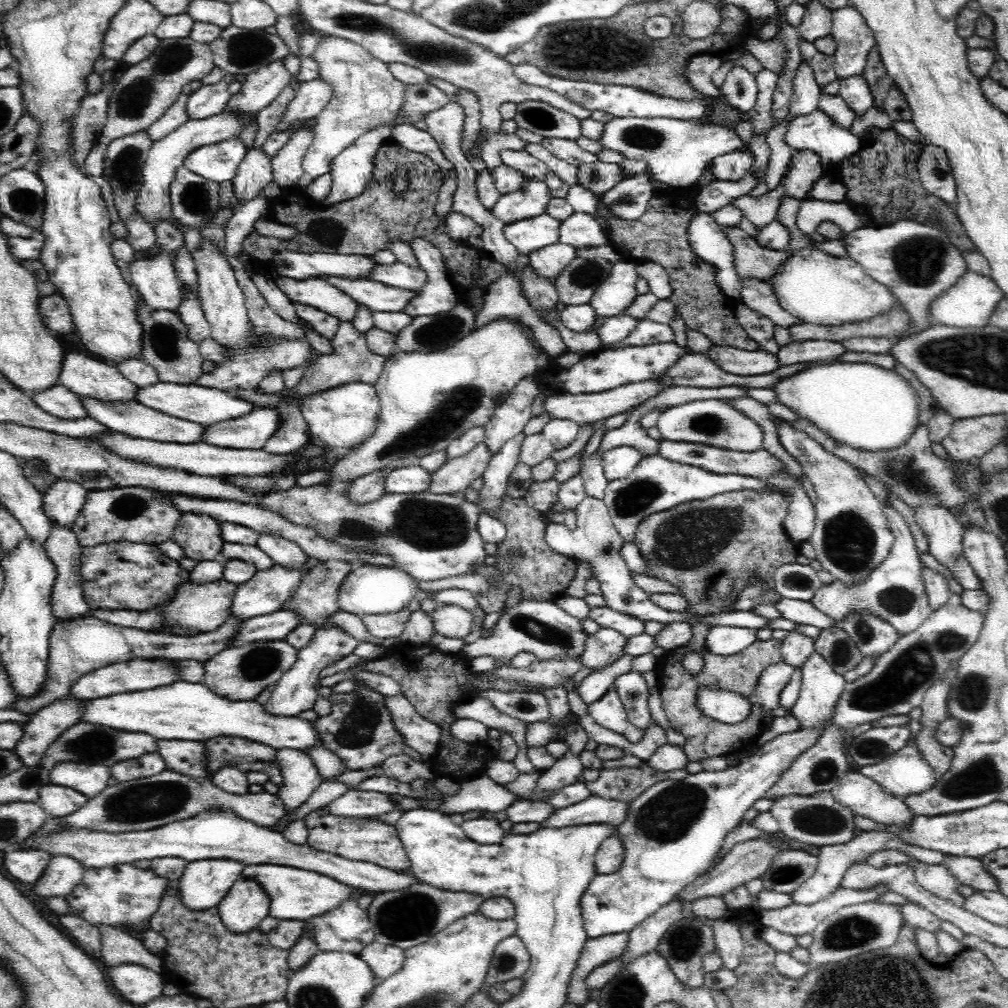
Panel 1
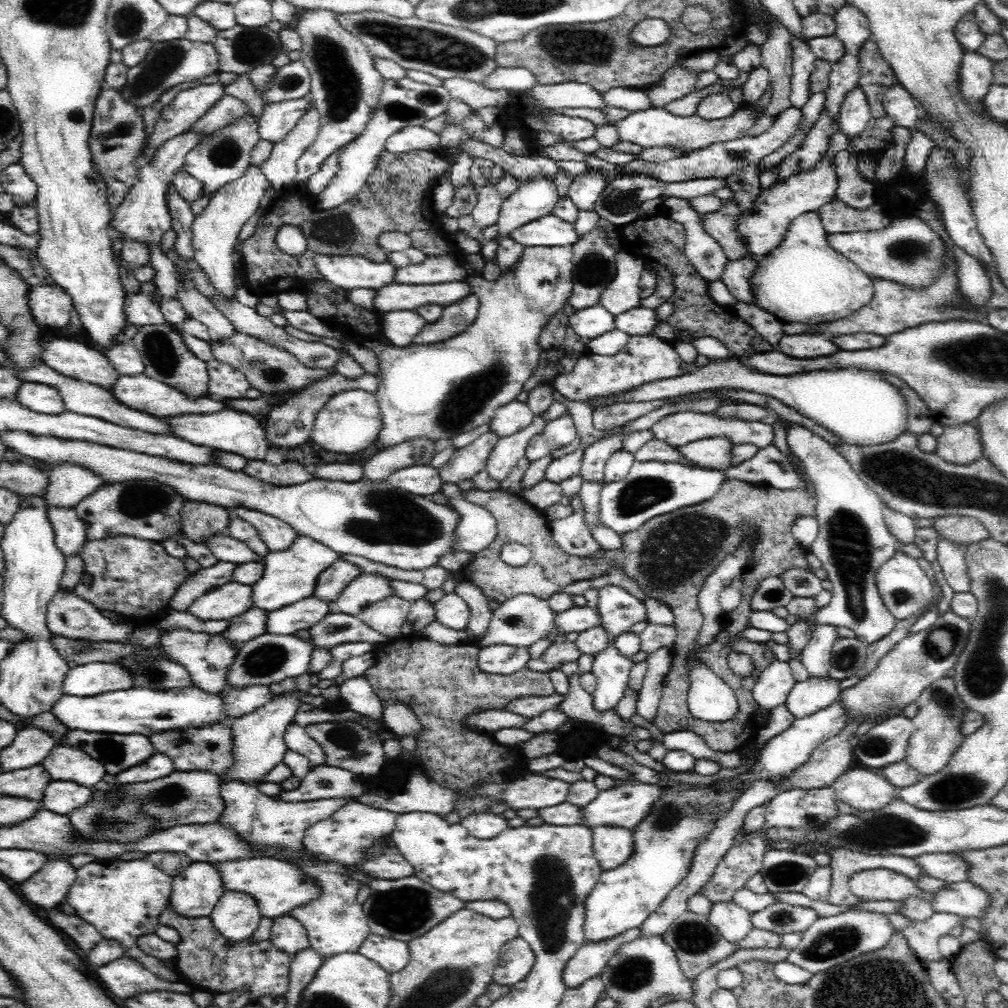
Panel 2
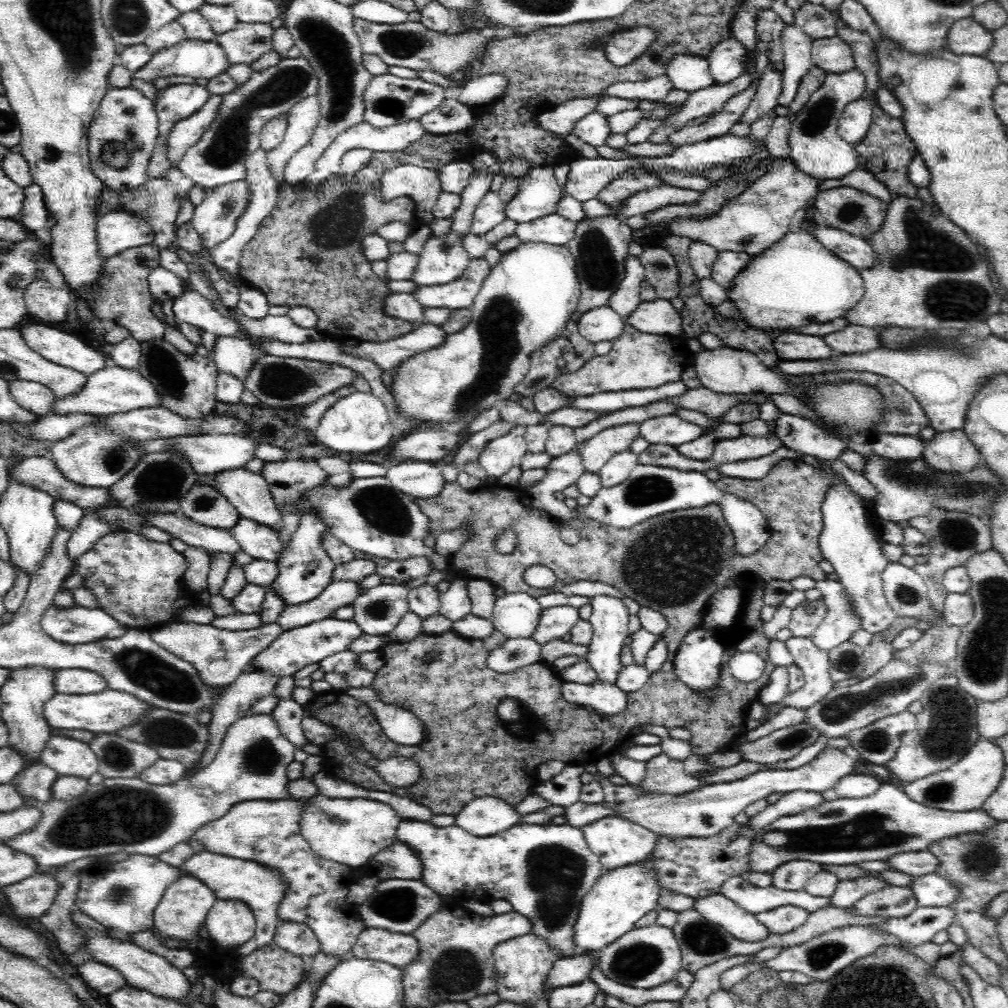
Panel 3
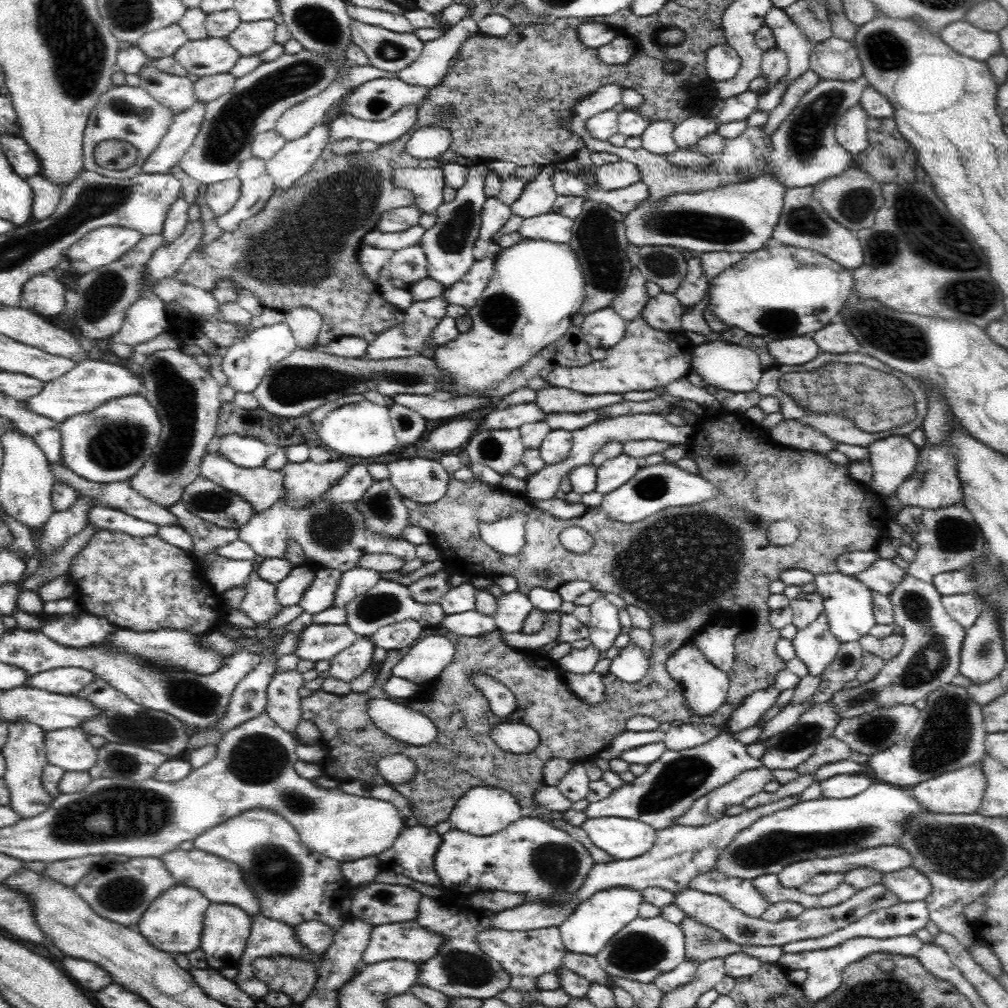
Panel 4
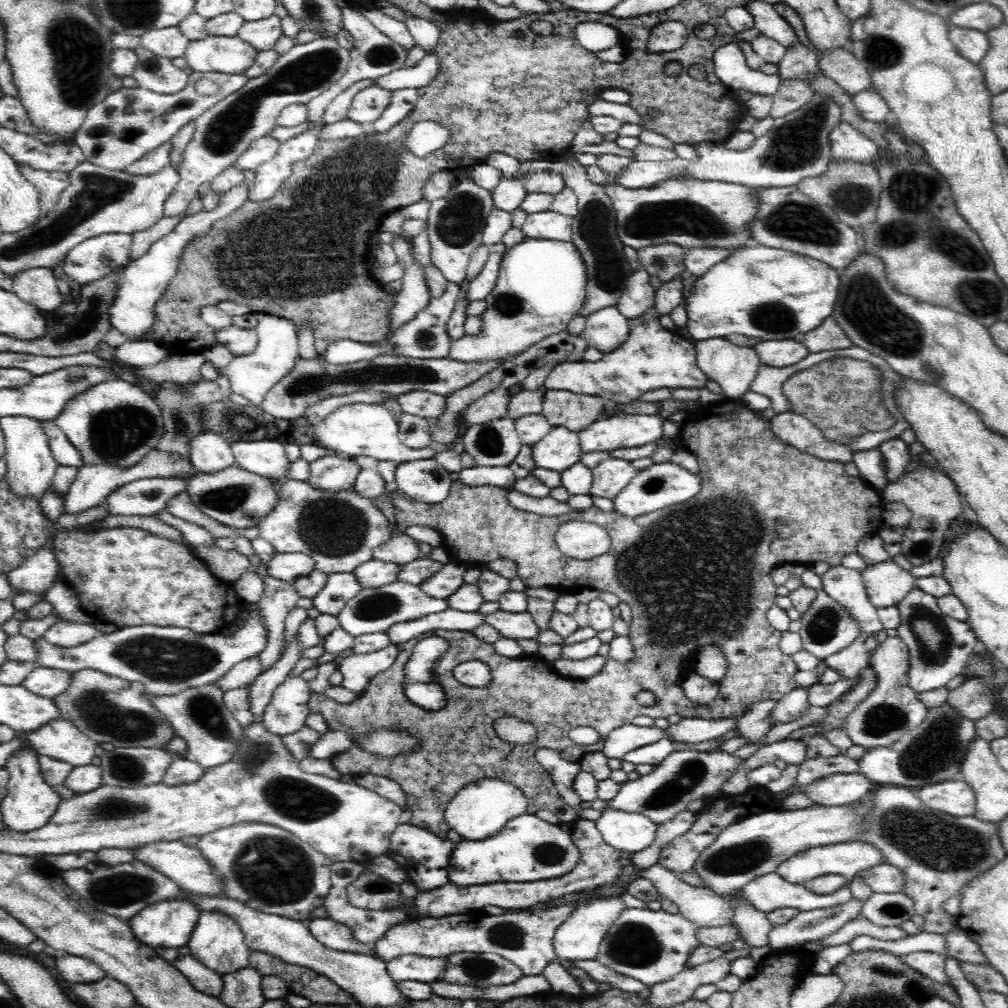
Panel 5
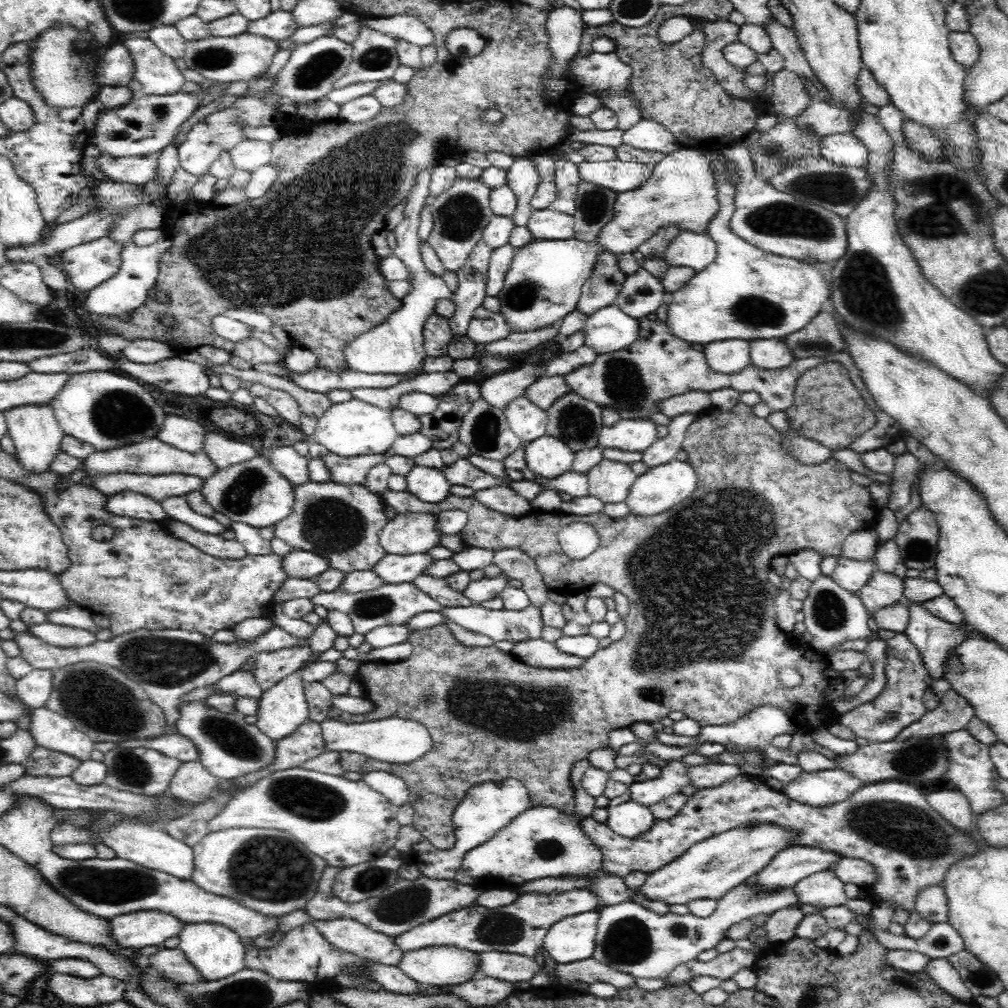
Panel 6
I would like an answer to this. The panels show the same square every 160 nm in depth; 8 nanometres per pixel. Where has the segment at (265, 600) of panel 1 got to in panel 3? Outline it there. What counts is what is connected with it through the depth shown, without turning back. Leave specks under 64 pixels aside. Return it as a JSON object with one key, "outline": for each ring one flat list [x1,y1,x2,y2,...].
{"outline":[[306,514,301,516,298,527,290,534,288,544,280,545,278,560,275,560,278,576,268,587,285,605,297,605,314,600,314,597,330,583,335,564,322,546,324,533,324,524,317,514]]}

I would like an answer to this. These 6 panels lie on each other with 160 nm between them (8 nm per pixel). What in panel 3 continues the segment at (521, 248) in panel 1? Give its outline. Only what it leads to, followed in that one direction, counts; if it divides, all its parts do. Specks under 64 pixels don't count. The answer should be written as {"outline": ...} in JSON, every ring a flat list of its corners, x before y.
{"outline":[[554,212,529,223,517,224,514,235,521,243,567,246,576,236,576,227,577,222,572,222]]}

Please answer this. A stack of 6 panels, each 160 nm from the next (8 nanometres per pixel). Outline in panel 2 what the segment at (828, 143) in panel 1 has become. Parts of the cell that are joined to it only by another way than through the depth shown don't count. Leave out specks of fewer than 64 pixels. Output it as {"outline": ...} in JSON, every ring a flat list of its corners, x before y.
{"outline":[[789,106,782,110,780,114,777,114,774,124,760,136,746,135,728,142,714,143,706,148,661,163,648,163,634,159,632,162,623,165,623,174,644,175,665,183,684,182,684,180,694,180,696,178,726,179,746,168,746,166,757,165,764,156,768,156,782,148,799,131,802,117,802,111,799,108]]}

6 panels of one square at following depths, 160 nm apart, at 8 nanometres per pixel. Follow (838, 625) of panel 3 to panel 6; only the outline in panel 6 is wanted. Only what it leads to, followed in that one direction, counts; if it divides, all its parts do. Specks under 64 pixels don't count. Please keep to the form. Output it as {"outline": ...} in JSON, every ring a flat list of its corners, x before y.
{"outline":[[842,557,838,565,830,575,830,579,840,587,854,595,858,595,860,589,868,582,870,574,876,566,872,561,856,561]]}

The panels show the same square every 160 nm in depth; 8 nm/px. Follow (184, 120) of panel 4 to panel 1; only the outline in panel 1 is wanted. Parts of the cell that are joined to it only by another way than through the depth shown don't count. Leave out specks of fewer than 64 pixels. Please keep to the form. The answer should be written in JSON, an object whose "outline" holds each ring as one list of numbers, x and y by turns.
{"outline":[[278,58,247,75,240,92,230,97,225,110,258,112,266,108,292,80,283,58]]}

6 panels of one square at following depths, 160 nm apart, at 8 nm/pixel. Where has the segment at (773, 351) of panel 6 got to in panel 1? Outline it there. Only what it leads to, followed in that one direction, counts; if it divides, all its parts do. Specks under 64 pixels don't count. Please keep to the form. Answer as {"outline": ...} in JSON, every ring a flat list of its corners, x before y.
{"outline":[[813,340,801,343,792,341,780,347,775,355,778,365,804,367,807,364,798,364,798,362,832,362,844,352,846,352,844,346,838,342]]}

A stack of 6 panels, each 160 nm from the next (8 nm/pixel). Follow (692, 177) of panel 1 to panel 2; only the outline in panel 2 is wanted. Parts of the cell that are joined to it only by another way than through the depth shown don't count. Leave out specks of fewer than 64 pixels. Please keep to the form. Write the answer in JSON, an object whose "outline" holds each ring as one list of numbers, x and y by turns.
{"outline":[[750,105,740,108,733,115,720,120,704,120,698,115,676,116,664,107,654,107,642,112,630,113,614,125,618,131,618,138,622,142,638,144,644,150,654,147,678,149,680,151,678,156,682,156,714,143,728,142,746,136,748,128,755,122,754,113,750,113,747,107,749,108]]}

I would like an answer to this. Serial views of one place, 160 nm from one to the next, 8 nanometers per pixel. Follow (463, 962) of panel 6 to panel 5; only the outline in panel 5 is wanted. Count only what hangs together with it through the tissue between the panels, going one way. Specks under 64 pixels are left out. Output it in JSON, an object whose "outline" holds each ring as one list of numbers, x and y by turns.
{"outline":[[402,955,386,963,388,975,395,982,416,981,433,983,446,968,446,959]]}

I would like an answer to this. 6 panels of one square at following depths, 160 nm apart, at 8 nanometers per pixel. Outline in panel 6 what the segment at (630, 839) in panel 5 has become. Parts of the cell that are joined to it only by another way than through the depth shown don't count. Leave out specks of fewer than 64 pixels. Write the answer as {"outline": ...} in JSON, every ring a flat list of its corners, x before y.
{"outline":[[629,800,617,806,608,806,607,809,606,826,616,835,626,839,638,838,648,832,657,821,648,807,636,801]]}

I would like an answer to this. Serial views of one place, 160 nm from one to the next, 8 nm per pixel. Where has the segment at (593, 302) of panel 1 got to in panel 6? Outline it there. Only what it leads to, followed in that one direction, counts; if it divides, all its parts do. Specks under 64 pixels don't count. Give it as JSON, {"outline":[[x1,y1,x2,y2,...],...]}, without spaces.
{"outline":[[639,268,635,274,630,274,626,278,615,304,627,316,640,320,657,311,663,301,667,299,662,289,661,279,655,278,648,270]]}

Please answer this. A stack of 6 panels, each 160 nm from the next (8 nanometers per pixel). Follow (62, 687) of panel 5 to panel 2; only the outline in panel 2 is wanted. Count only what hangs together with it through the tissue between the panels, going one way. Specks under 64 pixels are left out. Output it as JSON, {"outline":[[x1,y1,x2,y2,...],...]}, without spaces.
{"outline":[[110,662,71,665,63,680,63,694,93,697,115,690,132,688,133,674,125,666]]}

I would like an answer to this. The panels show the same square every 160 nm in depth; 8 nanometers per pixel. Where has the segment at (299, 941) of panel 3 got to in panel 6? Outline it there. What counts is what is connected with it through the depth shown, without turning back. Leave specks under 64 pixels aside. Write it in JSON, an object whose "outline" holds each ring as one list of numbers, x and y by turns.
{"outline":[[312,920,312,923,334,949,384,966,397,966,402,958,403,952,394,944,394,937,374,932,355,920]]}

